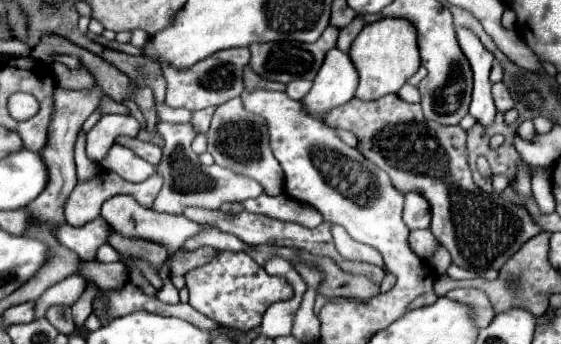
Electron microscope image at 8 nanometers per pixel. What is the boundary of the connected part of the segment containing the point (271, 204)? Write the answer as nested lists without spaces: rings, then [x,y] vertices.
[[[280,194],[280,196],[258,196],[254,200],[244,200],[242,208],[246,212],[254,212],[254,214],[266,214],[271,218],[282,221],[295,222],[303,226],[320,226],[324,220],[320,216],[320,212],[316,212],[316,208],[308,206],[308,204],[300,204],[298,200],[292,200],[288,194]]]

